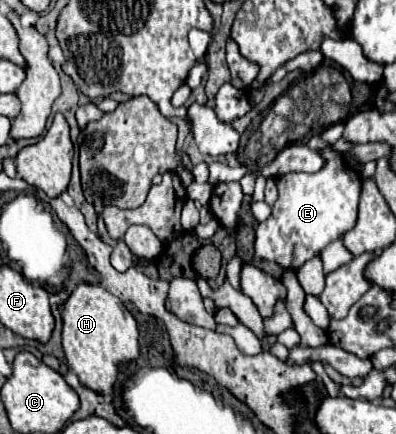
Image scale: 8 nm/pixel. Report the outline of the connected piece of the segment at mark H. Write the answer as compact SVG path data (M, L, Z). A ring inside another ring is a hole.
M78 285L68 297L62 313L62 347L68 369L78 375L80 383L100 395L114 395L114 383L120 367L134 363L140 355L138 327L124 303L100 285Z

